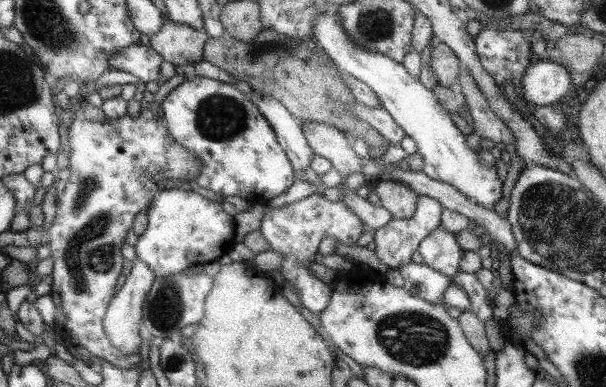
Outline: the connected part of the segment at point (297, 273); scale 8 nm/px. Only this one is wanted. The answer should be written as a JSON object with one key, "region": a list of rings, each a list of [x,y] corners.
{"region":[[[315,193],[299,202],[293,202],[281,208],[271,208],[263,217],[260,231],[269,242],[270,250],[283,256],[280,272],[285,282],[293,284],[299,292],[301,304],[307,310],[317,314],[327,308],[333,295],[329,285],[317,279],[307,269],[309,263],[315,260],[322,238],[334,236],[344,245],[355,245],[366,228],[365,222],[359,216],[355,216],[343,202],[330,201]]]}

